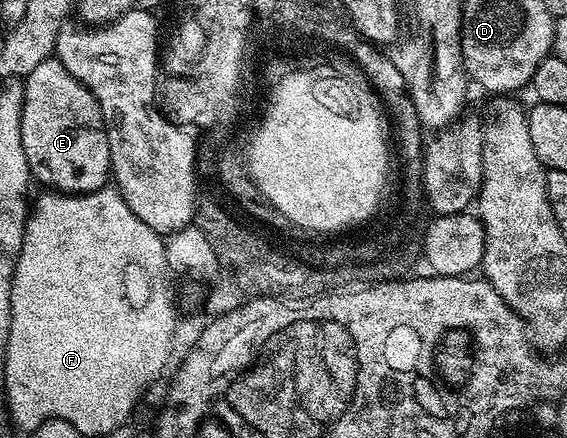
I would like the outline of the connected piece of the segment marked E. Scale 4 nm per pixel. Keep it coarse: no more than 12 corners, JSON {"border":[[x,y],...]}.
{"border":[[53,57],[23,76],[31,178],[66,195],[109,182],[96,98]]}

